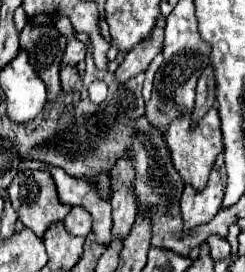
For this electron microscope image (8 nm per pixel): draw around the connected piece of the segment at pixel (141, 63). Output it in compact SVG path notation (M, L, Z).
M158 18L158 24L156 24L156 30L152 32L150 38L146 38L144 42L140 42L132 52L128 52L122 60L122 64L118 66L114 78L118 80L118 84L124 84L128 82L128 78L140 74L140 72L146 72L146 68L150 66L152 58L160 52L162 48L162 42L164 42L164 26L166 26L166 18Z

